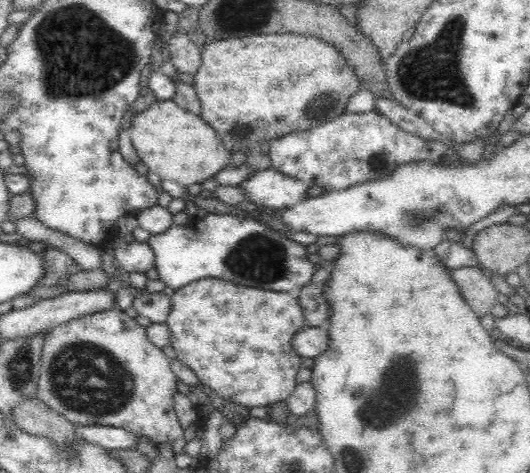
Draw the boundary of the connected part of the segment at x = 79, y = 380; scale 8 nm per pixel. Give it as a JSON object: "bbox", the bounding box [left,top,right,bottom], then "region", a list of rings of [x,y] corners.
{"bbox":[36,309,183,445],"region":[[[105,309],[105,311],[97,311],[89,315],[82,315],[77,319],[72,319],[67,323],[56,325],[47,331],[40,357],[39,379],[37,384],[36,397],[53,411],[64,415],[74,425],[106,425],[111,427],[122,427],[127,431],[144,435],[147,439],[151,439],[157,445],[161,443],[173,443],[173,441],[183,436],[183,428],[179,424],[179,418],[175,414],[175,406],[173,406],[173,397],[177,391],[177,376],[171,369],[171,358],[163,353],[162,349],[152,345],[148,341],[146,327],[141,326],[135,318],[130,317],[121,309]]]}

